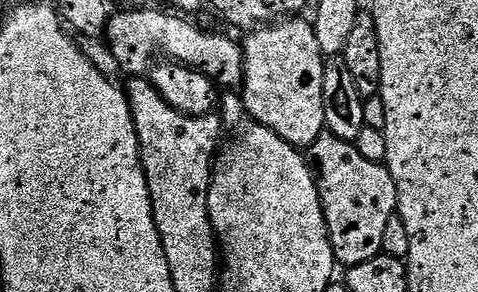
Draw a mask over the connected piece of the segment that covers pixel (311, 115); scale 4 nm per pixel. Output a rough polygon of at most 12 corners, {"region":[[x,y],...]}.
{"region":[[289,17],[243,39],[249,118],[294,147],[326,130],[326,56]]}

